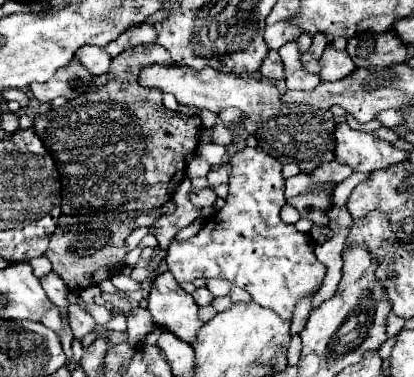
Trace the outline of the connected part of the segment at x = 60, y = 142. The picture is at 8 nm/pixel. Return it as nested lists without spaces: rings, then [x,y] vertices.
[[[145,44],[123,50],[109,72],[99,76],[93,86],[87,88],[85,94],[67,100],[59,108],[51,108],[45,116],[39,116],[33,124],[33,130],[57,162],[57,170],[61,174],[61,210],[63,214],[91,214],[99,210],[121,208],[123,212],[133,210],[153,210],[171,200],[177,186],[185,180],[187,156],[193,154],[199,138],[202,122],[198,116],[184,116],[177,111],[167,110],[161,102],[163,92],[157,88],[145,88],[137,82],[143,66],[151,62],[159,62],[163,66],[175,66],[163,46]]]

